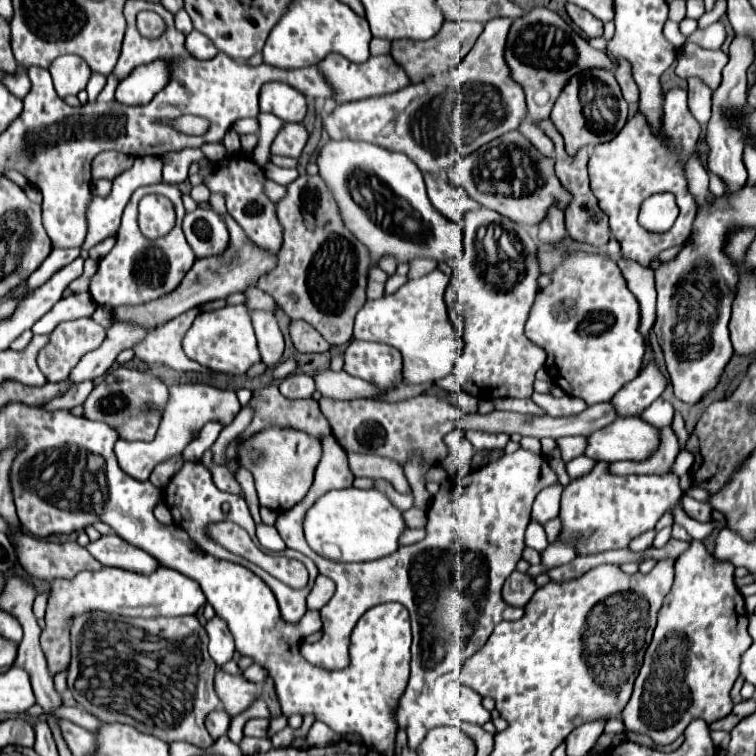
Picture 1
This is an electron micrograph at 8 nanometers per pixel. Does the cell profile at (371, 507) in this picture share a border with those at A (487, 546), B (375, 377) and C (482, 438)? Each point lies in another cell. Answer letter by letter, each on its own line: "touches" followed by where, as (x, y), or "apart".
A: touches (329, 558)
B: apart
C: apart

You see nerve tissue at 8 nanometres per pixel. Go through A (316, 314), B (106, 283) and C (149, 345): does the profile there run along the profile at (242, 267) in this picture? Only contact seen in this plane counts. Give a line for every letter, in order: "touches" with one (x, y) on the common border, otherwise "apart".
A: touches (269, 271)
B: touches (159, 296)
C: touches (173, 318)

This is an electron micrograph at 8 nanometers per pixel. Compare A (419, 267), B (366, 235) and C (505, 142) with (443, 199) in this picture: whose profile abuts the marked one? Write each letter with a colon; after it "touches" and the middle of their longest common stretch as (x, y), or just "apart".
A: apart
B: touches (434, 206)
C: touches (465, 191)

